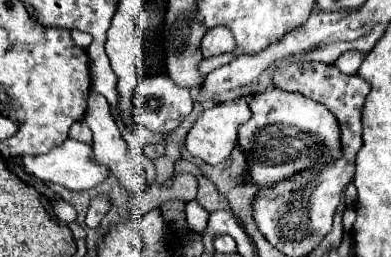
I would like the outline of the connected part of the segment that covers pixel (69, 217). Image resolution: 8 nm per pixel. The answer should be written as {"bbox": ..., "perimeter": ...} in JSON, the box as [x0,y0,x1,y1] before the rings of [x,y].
{"bbox":[55,201,77,223],"perimeter":[[[55,201],[55,213],[57,213],[57,217],[63,221],[63,223],[73,223],[73,221],[77,221],[77,211],[75,211],[75,207],[73,205],[69,205],[69,203],[65,203],[65,201]]]}

